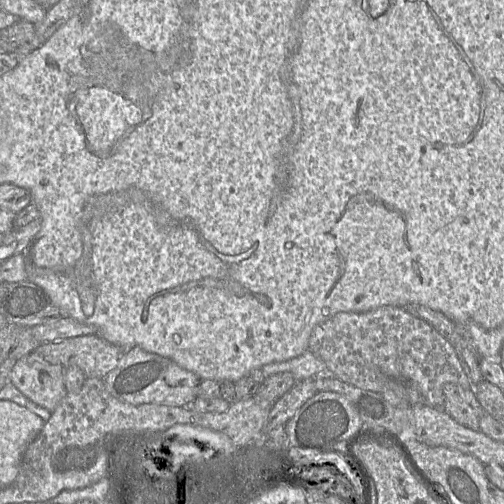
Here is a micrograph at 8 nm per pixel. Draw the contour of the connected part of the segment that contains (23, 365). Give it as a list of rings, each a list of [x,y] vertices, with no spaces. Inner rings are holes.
[[[29,355],[15,363],[9,382],[25,397],[49,412],[53,412],[68,393],[62,366]]]

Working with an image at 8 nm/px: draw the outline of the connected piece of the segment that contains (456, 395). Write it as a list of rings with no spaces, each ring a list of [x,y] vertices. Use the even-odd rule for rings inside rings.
[[[448,383],[443,392],[445,412],[462,426],[480,431],[480,418],[485,412],[474,394],[473,387],[469,389]]]

